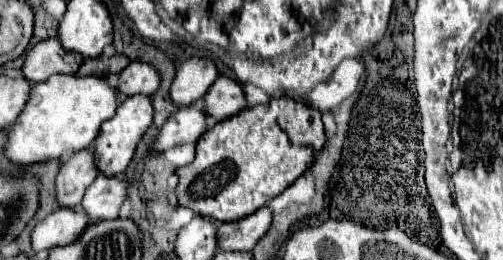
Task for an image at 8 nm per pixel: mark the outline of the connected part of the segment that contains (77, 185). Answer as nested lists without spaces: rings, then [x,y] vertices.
[[[93,148],[75,152],[69,158],[65,158],[55,178],[57,206],[59,208],[79,206],[83,192],[95,178],[97,178],[97,168],[93,160]]]

